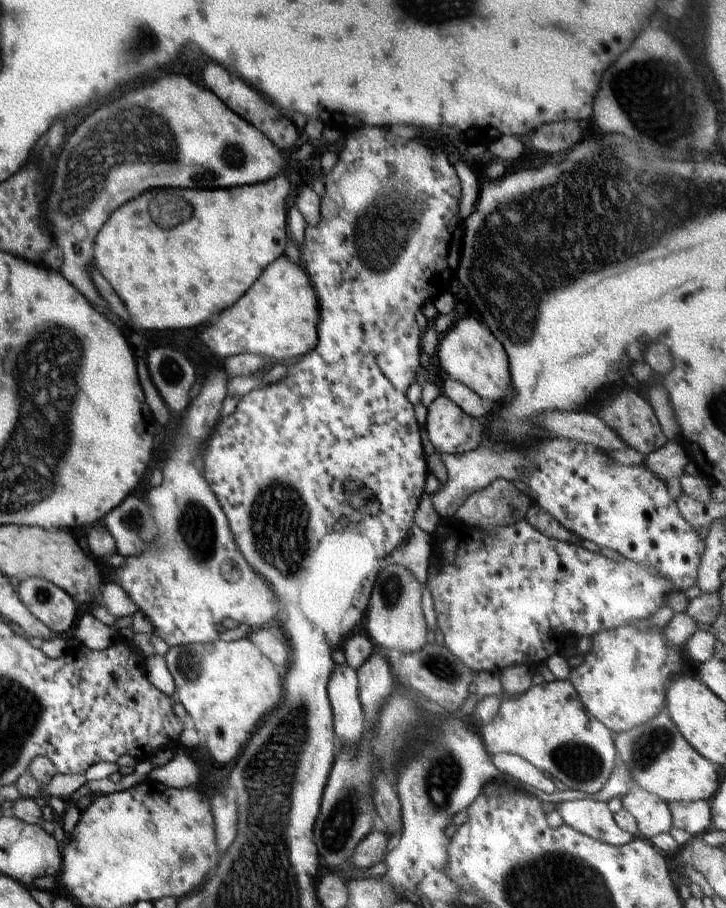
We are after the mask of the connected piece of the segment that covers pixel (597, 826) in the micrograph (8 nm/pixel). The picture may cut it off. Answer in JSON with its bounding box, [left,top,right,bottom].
[555,799,633,846]

